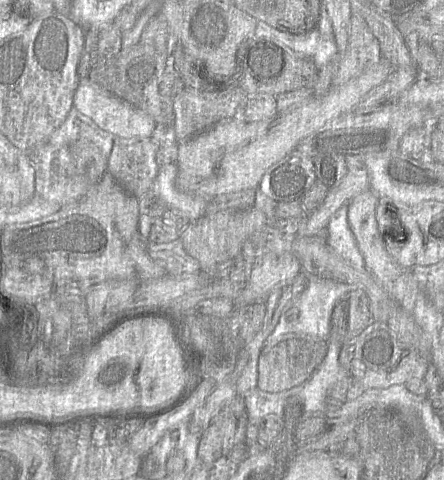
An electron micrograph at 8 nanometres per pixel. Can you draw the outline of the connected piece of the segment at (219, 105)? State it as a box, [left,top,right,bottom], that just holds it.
[172,86,246,144]

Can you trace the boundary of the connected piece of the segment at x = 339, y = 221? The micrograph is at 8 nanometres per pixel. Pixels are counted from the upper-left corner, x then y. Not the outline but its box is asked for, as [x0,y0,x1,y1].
[326,205,367,271]

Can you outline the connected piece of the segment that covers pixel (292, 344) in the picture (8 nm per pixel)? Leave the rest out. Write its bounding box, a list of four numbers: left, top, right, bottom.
[257,334,327,393]

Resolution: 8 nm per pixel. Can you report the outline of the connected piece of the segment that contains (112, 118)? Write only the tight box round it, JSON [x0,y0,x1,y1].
[73,80,156,139]

